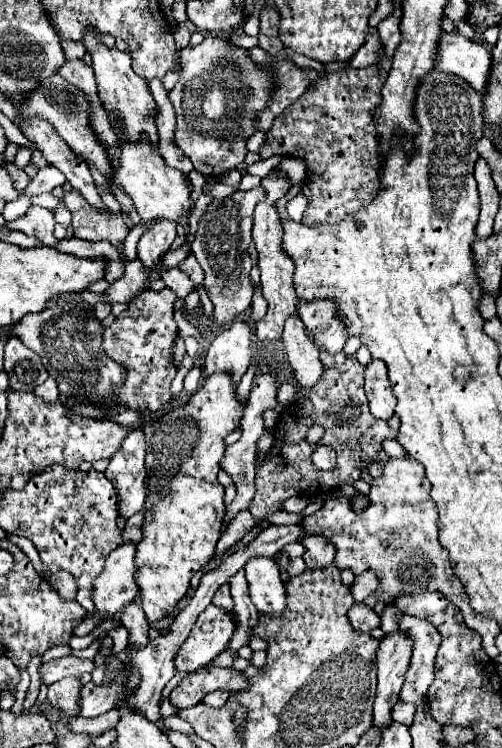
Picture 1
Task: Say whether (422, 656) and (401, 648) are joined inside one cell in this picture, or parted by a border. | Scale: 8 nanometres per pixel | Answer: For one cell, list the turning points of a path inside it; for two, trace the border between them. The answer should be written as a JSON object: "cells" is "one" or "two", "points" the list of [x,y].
{"cells":"two","points":[[396,630],[406,634],[406,636],[410,636],[412,639],[412,657],[409,661],[408,671],[405,673],[404,685],[399,697],[400,700]]}

